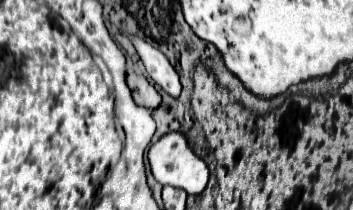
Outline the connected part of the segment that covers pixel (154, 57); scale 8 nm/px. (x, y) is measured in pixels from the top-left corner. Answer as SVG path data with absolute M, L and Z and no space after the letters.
M132 38L132 44L136 46L138 56L142 58L146 72L154 80L154 84L160 86L166 94L178 98L180 96L180 80L178 80L176 70L168 62L168 58L156 46L152 46L140 38Z

